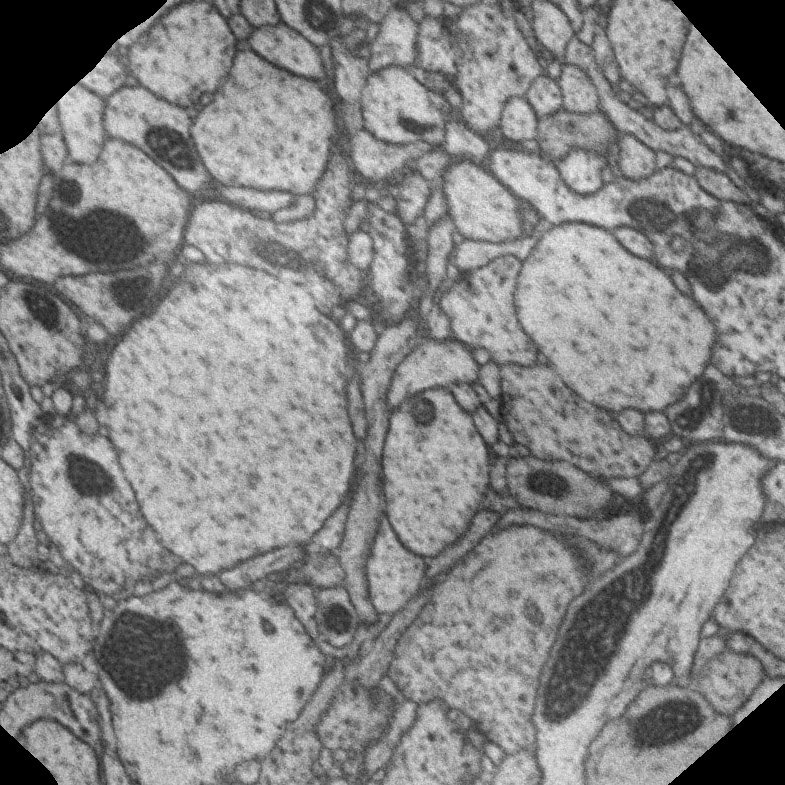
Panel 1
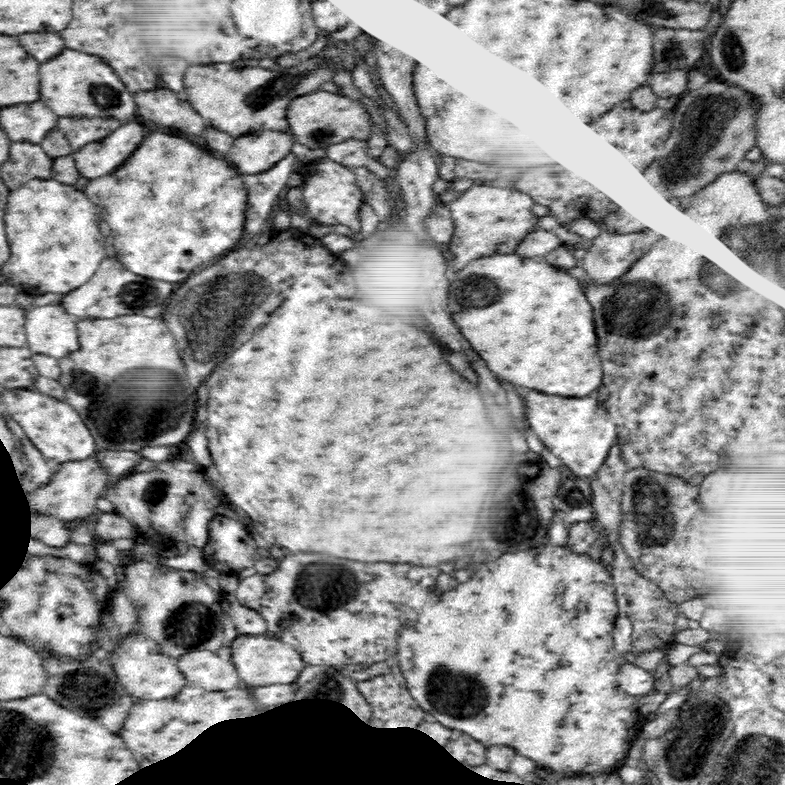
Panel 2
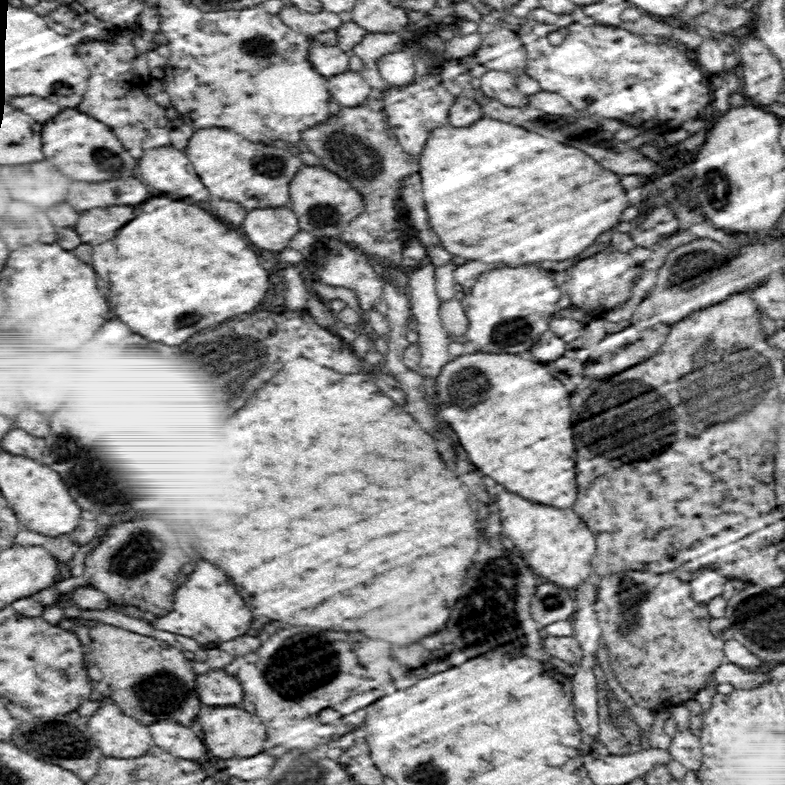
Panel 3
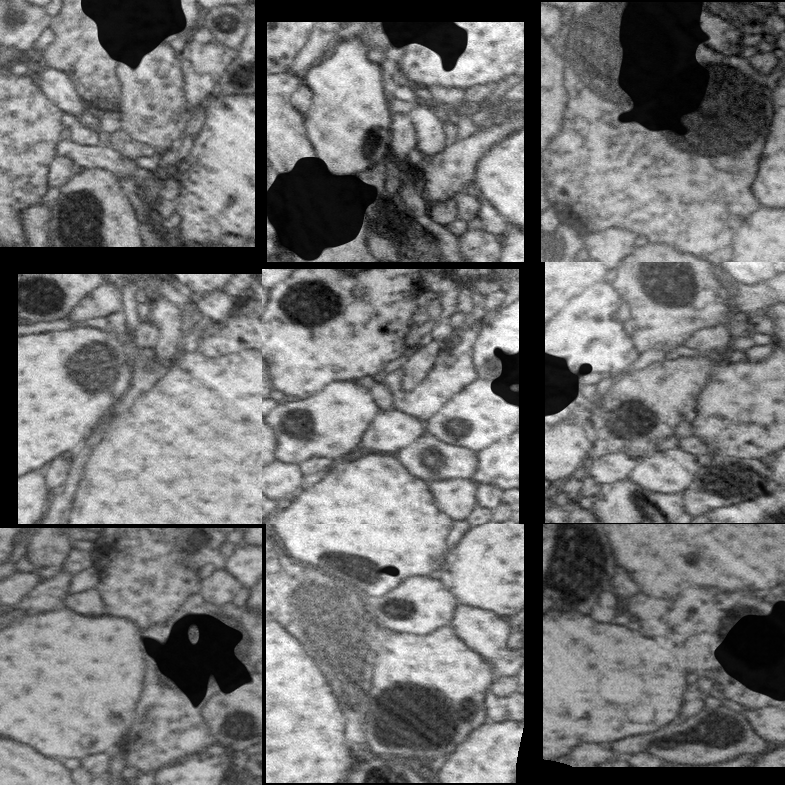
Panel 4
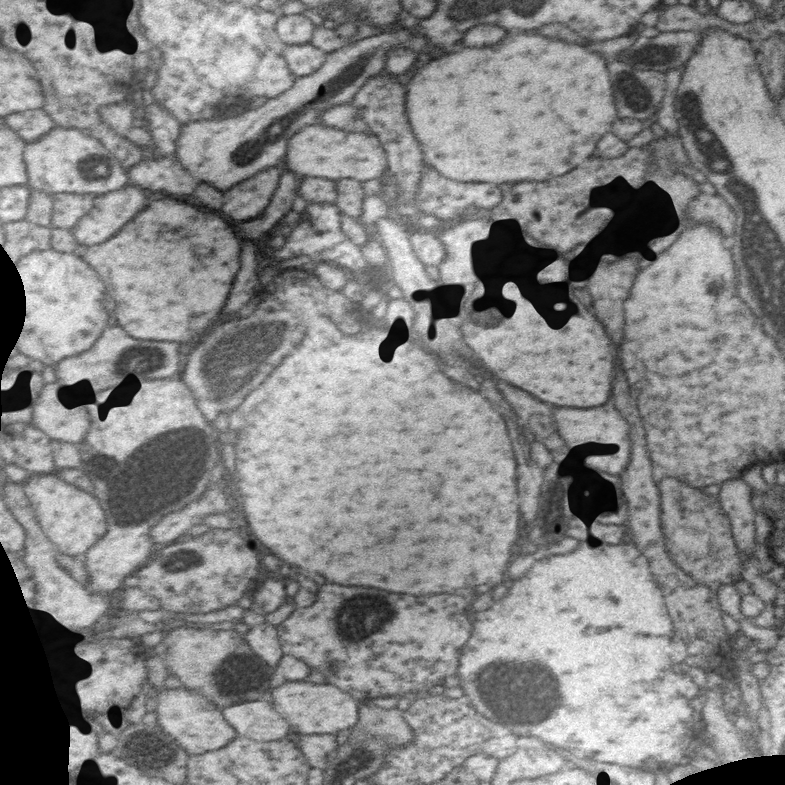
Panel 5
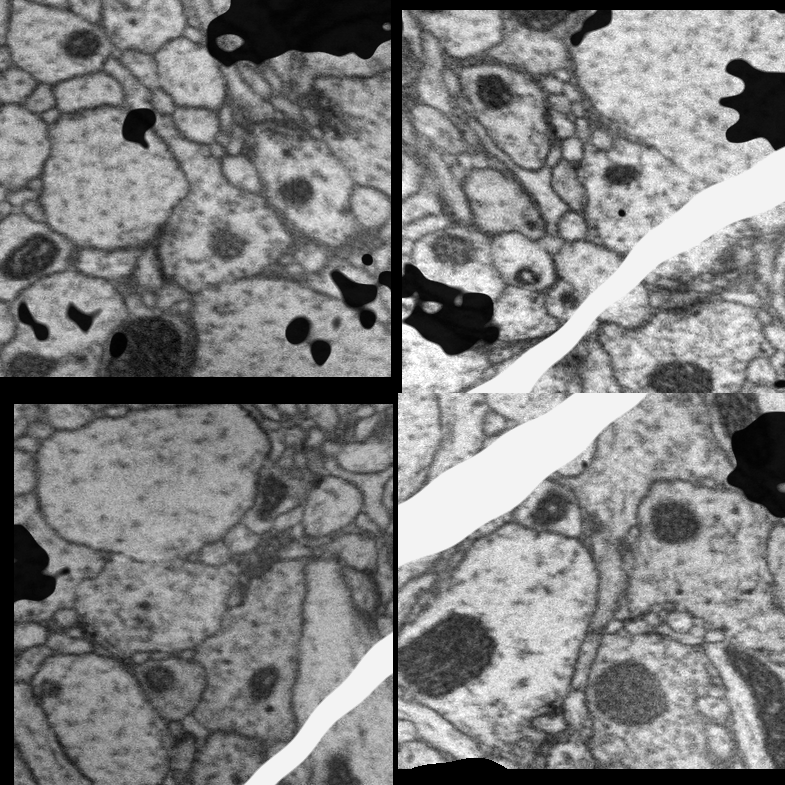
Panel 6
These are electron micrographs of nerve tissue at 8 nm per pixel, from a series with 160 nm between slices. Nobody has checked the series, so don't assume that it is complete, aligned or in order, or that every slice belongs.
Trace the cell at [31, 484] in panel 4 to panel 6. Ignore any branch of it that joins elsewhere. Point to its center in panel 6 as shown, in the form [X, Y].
[532, 398]

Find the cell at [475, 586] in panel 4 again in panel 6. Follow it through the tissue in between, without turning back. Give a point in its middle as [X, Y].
[17, 141]

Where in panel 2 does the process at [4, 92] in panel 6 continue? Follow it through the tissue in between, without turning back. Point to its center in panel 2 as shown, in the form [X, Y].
[79, 132]

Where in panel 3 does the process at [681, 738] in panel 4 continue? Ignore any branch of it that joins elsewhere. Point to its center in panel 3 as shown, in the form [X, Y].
[307, 778]

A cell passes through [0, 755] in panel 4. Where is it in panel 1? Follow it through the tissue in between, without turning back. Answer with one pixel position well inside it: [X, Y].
[430, 364]

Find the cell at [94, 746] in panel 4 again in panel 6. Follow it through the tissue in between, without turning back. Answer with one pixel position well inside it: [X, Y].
[161, 481]

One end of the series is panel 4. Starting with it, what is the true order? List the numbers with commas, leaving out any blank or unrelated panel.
4, 3, 2, 5, 1, 6

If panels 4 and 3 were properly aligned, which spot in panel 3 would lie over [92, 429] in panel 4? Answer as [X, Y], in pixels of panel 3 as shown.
[459, 452]

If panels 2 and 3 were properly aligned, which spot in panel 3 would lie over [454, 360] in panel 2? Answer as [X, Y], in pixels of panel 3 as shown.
[444, 449]

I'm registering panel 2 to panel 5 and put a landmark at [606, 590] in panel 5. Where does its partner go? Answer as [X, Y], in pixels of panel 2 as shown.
[561, 586]

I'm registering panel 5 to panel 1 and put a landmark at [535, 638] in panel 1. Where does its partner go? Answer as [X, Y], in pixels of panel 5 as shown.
[736, 351]

